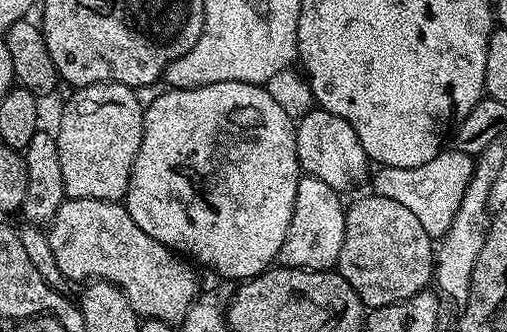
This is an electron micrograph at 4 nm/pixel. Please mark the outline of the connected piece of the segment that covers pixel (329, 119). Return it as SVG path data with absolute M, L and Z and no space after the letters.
M312 108L304 118L298 119L295 143L300 171L324 181L338 192L351 190L363 177L368 177L369 159L365 148L361 148L361 140L357 140L357 132L353 132L349 120L337 116L329 108Z

